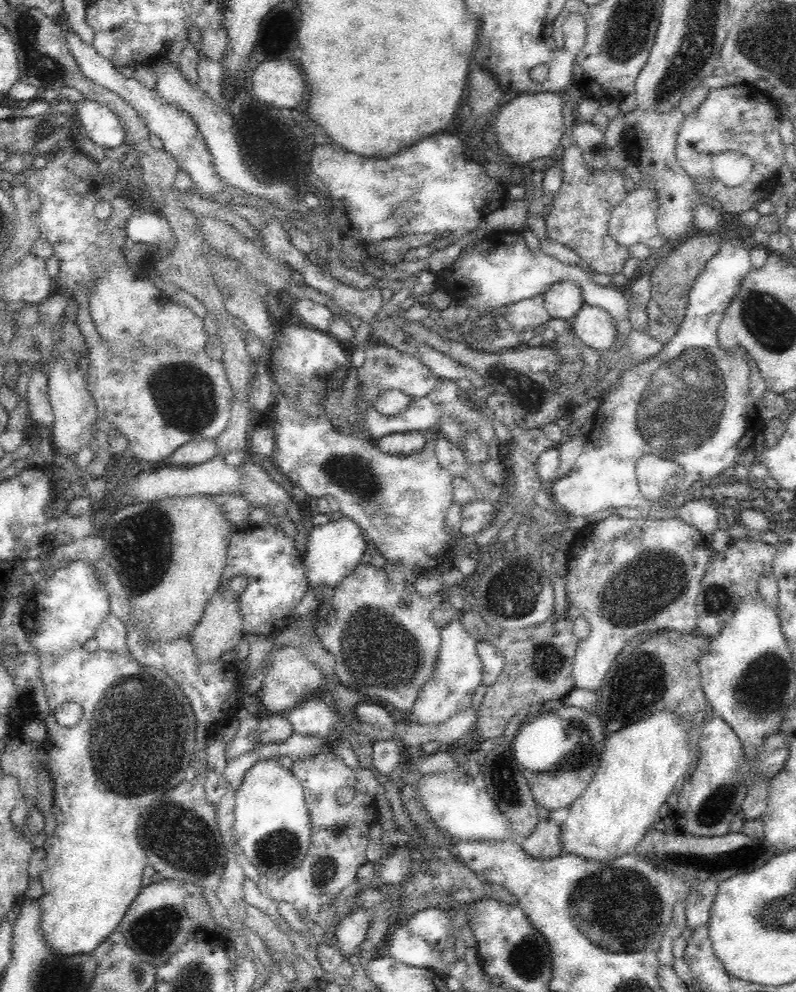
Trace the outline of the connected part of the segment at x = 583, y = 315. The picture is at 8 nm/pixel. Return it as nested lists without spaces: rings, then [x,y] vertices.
[[[586,303],[576,313],[571,325],[572,333],[582,342],[596,350],[612,349],[617,342],[615,320],[606,309]]]

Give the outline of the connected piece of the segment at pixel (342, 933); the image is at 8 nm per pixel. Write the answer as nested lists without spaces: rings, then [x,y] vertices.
[[[363,909],[346,914],[335,924],[335,936],[341,954],[347,959],[356,954],[360,945],[367,941],[366,932],[370,926],[372,913]]]

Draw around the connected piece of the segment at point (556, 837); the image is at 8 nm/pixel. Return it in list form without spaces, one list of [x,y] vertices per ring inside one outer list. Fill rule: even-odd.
[[[547,817],[545,821],[540,820],[534,832],[525,839],[519,841],[524,852],[528,856],[538,860],[556,858],[563,853],[560,840],[560,825]]]

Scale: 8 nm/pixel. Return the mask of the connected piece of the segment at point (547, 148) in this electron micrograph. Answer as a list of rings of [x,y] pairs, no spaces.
[[[553,92],[520,93],[502,105],[494,125],[496,144],[500,151],[512,158],[515,166],[528,164],[538,158],[556,157],[565,130],[562,105],[569,97],[571,96]]]

